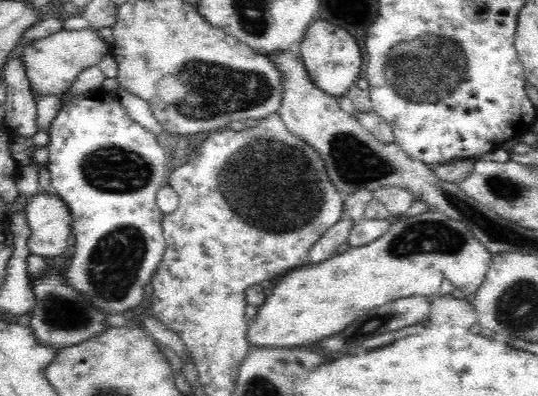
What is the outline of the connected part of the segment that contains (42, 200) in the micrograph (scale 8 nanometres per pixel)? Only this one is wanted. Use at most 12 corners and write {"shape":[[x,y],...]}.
{"shape":[[40,190],[25,207],[31,254],[67,249],[72,213]]}

